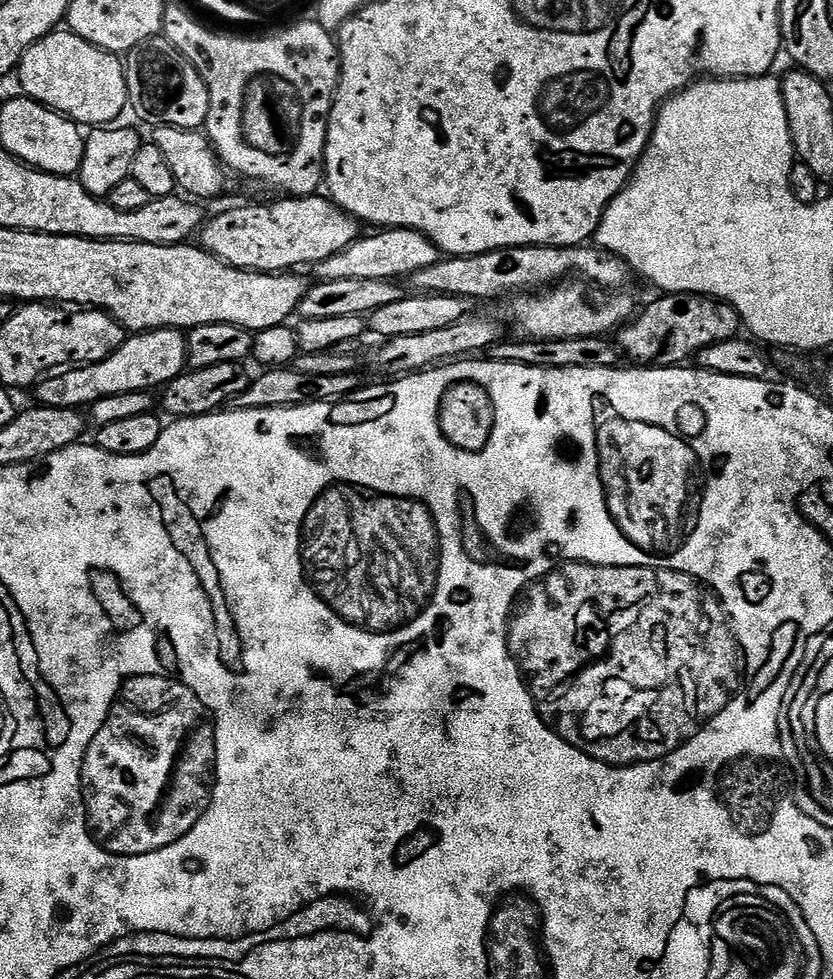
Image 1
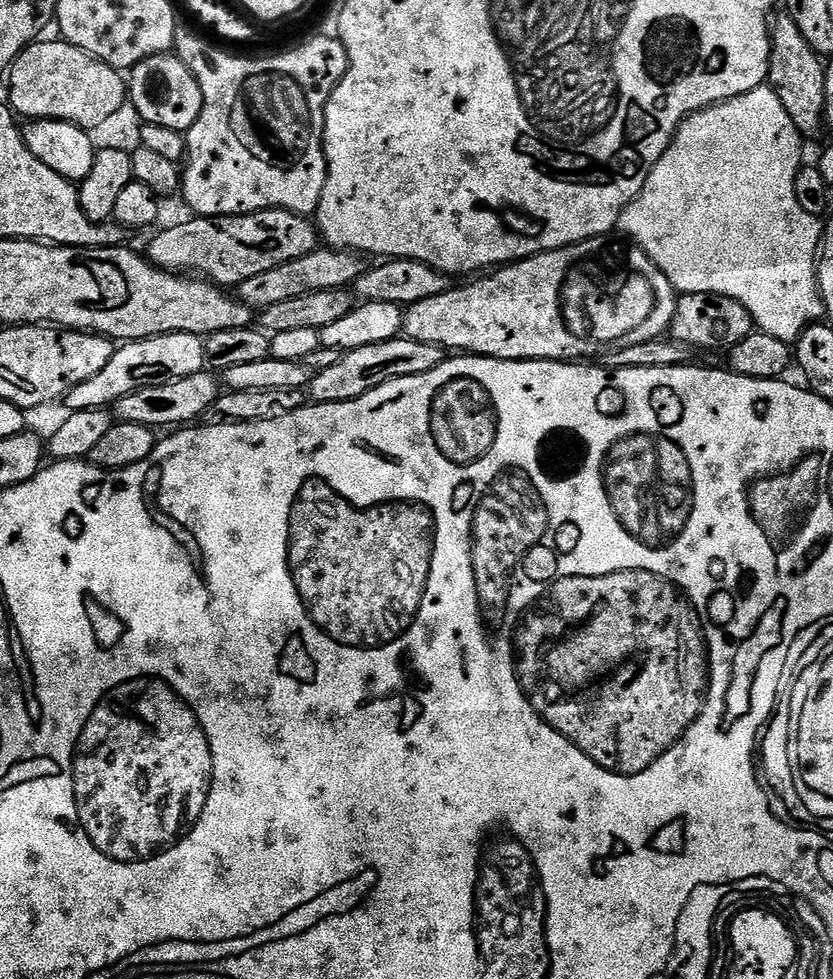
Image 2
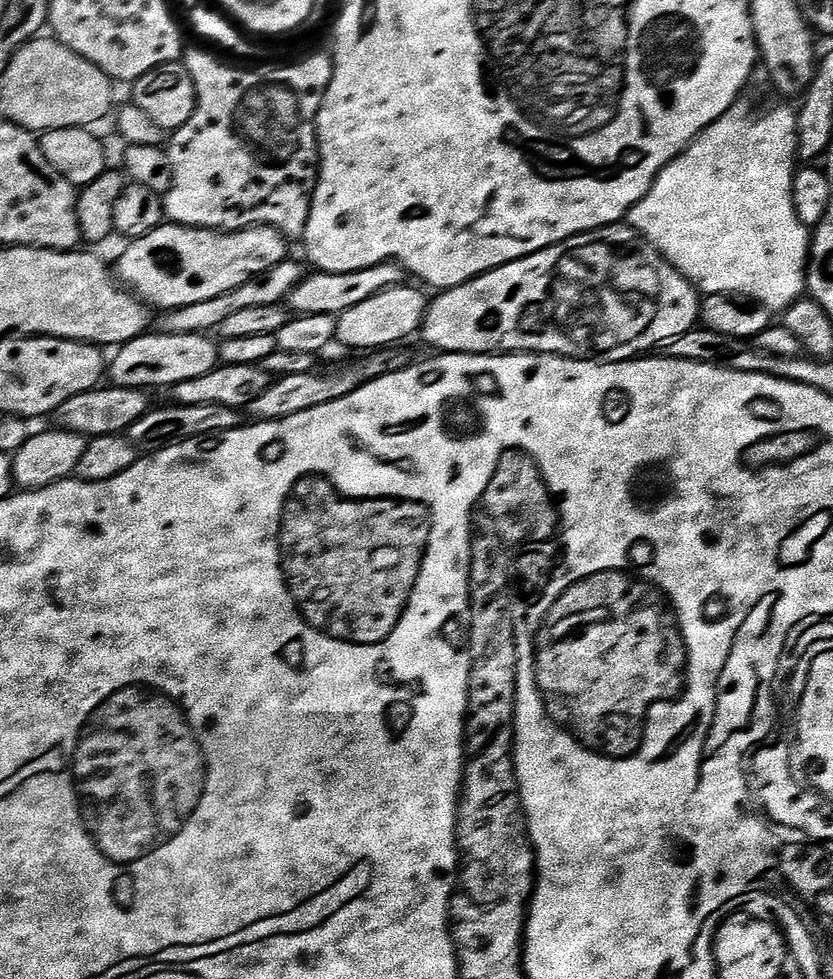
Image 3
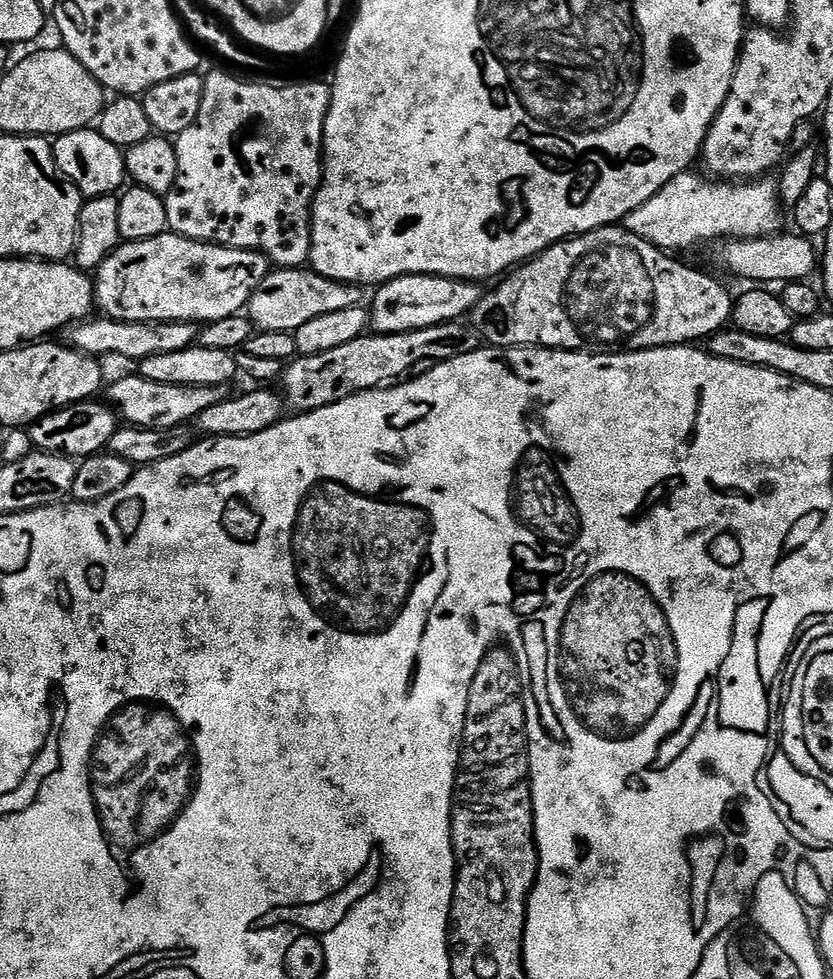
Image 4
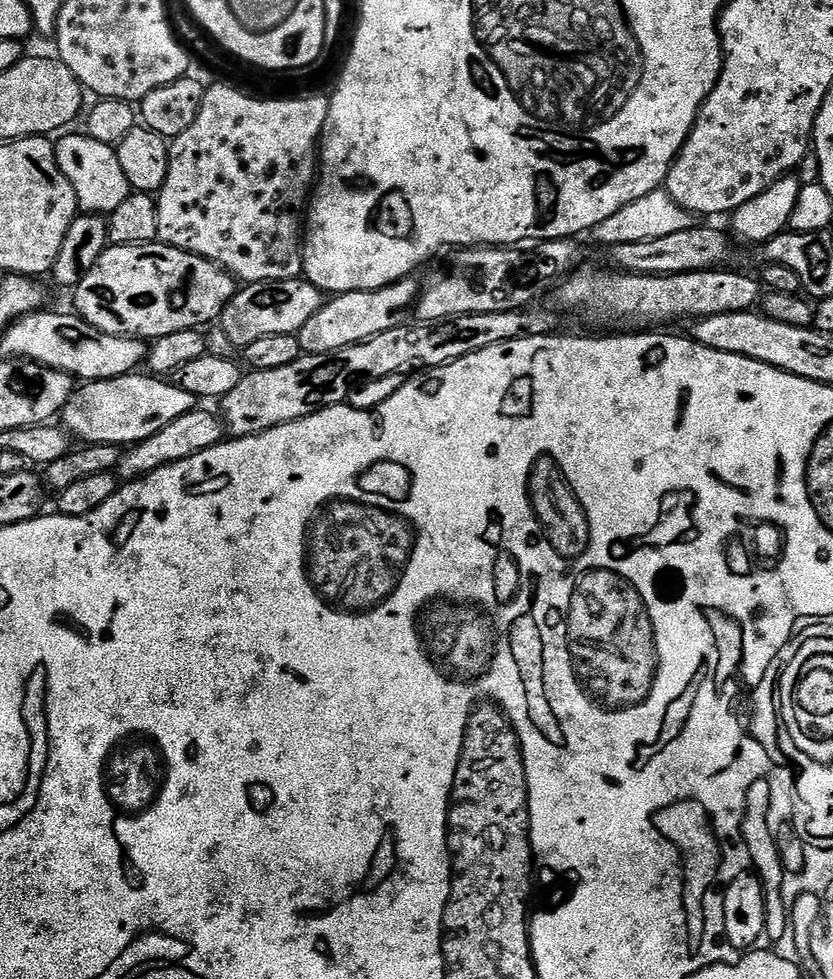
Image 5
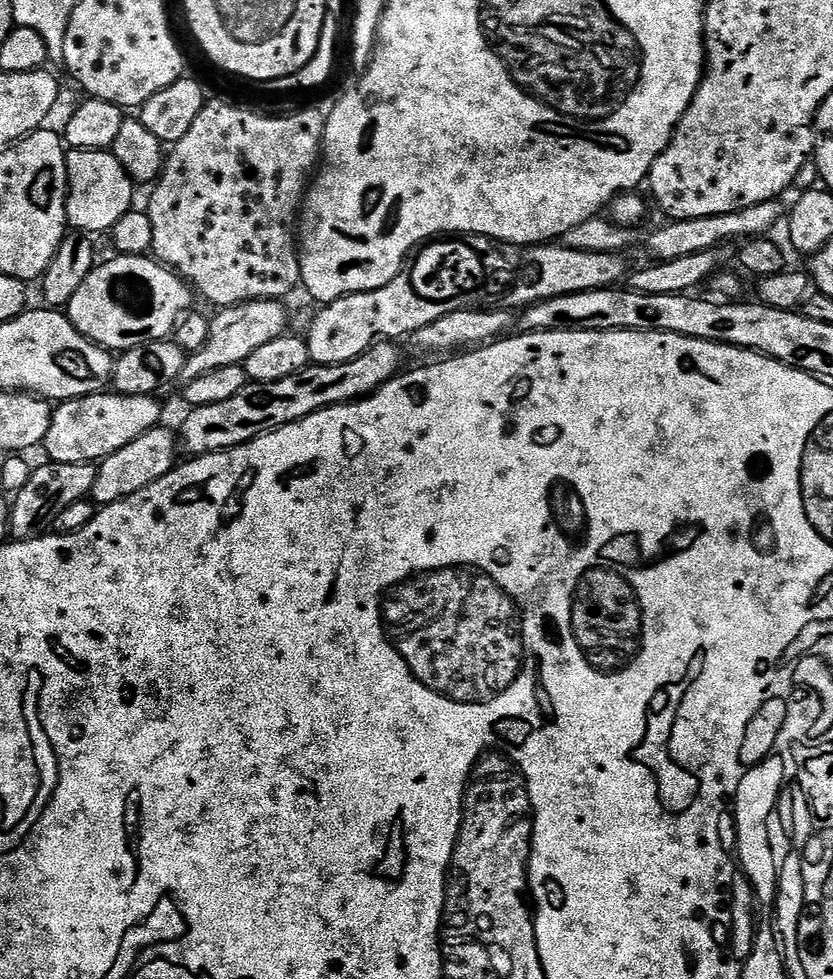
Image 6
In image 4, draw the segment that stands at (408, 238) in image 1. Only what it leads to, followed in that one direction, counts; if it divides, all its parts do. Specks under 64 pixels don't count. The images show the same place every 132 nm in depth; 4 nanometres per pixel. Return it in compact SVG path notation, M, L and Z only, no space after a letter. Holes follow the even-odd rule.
M89 318L73 327L71 347L85 352L88 356L105 358L104 356L121 356L124 360L139 362L146 358L154 358L158 354L174 354L178 350L193 347L198 340L197 325L190 322L126 322L107 318Z

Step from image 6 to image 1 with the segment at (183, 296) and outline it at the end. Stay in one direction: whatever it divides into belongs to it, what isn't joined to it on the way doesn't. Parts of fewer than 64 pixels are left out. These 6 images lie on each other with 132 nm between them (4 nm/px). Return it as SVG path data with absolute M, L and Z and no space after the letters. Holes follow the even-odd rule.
M317 194L280 198L277 204L248 204L245 208L232 208L213 220L211 217L205 223L198 233L198 244L205 252L212 253L235 268L245 268L248 272L284 274L289 270L300 270L303 264L315 266L326 262L326 258L334 258L334 254L346 250L354 241L361 239L361 236L362 225L359 220L333 204L327 195Z

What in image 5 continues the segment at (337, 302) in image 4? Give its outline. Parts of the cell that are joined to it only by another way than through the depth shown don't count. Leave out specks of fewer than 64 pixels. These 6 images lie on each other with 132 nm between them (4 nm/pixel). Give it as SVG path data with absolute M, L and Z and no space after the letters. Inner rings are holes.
M306 278L295 280L267 280L261 284L244 284L237 291L224 312L220 315L218 324L224 328L226 335L237 350L250 346L250 342L258 338L266 338L266 334L299 334L302 326L322 310L326 302L324 289L314 286Z

